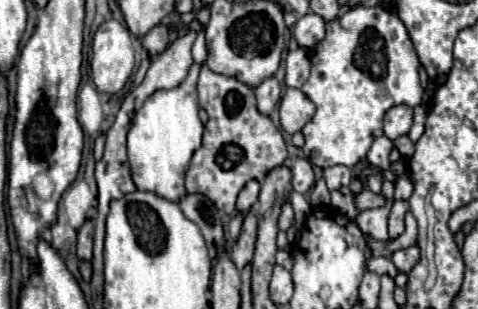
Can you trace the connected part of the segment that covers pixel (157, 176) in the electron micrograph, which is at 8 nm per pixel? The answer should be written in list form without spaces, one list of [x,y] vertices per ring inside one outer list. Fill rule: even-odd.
[[[193,63],[185,81],[175,89],[155,91],[137,109],[131,129],[127,133],[127,157],[131,179],[139,191],[151,191],[167,201],[179,203],[185,197],[185,173],[193,153],[201,147],[203,123],[197,115],[197,77],[201,65]]]

